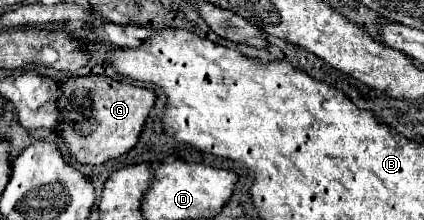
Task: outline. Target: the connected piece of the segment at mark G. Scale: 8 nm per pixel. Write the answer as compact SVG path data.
M79 76L79 78L69 78L63 86L61 86L63 94L59 98L59 112L61 112L61 122L57 126L61 138L67 142L73 158L81 164L103 164L111 158L119 158L123 154L127 154L139 140L145 120L157 100L157 94L149 88L139 88L133 84L125 84L119 80L113 80L109 76Z

